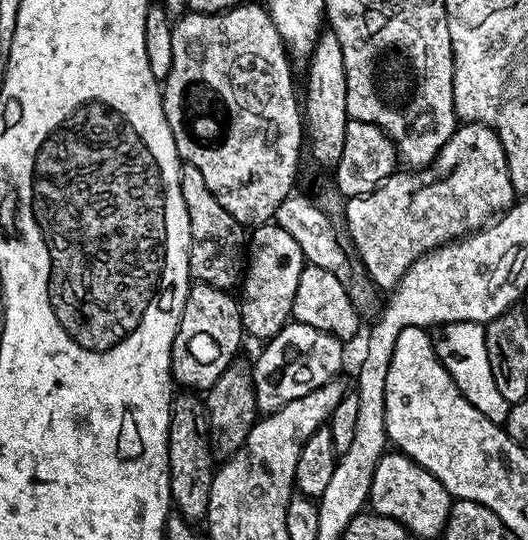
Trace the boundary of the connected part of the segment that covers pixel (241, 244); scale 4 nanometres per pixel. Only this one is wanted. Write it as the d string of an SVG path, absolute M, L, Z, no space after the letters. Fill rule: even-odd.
M191 165L182 166L182 198L190 220L190 275L197 284L233 290L243 279L247 260L248 233L243 225L208 191L204 175ZM234 285L234 286L233 286Z

